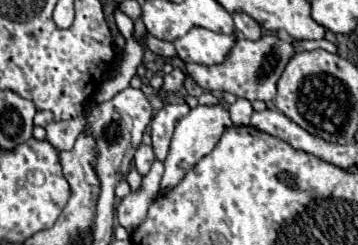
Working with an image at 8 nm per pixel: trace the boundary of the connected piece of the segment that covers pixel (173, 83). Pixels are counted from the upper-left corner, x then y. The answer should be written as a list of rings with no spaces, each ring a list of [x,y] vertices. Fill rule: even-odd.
[[[174,69],[170,75],[164,75],[164,89],[166,91],[178,91],[184,85],[184,71],[182,69]]]

